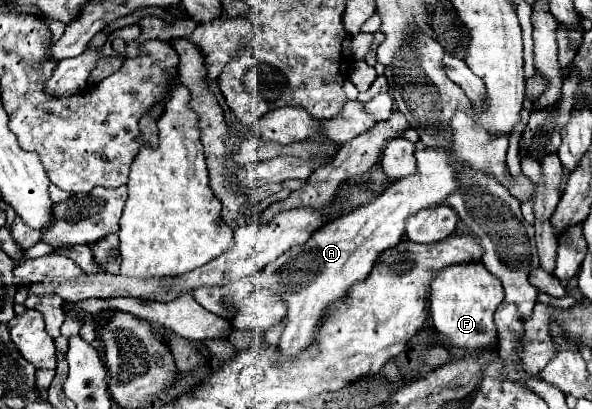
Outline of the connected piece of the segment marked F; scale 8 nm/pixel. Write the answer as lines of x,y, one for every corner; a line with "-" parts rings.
452,264
434,272
430,290
430,316
434,328
450,348
486,350
498,346
494,312
504,298
502,284
482,264

